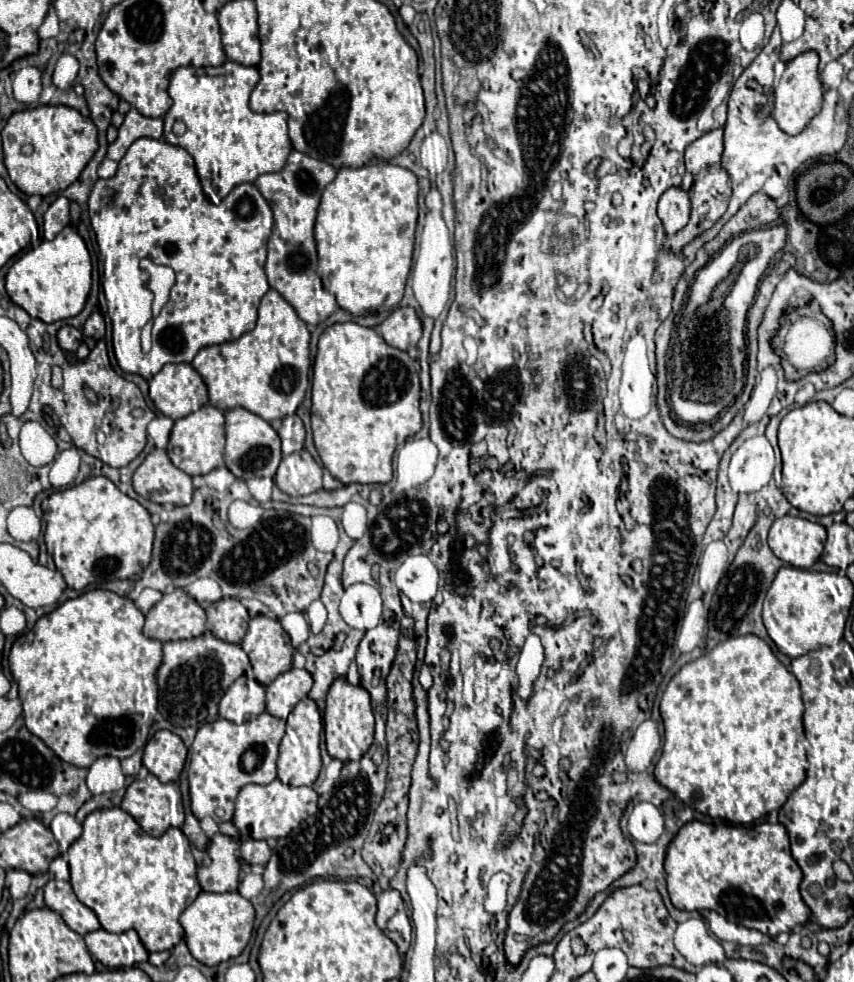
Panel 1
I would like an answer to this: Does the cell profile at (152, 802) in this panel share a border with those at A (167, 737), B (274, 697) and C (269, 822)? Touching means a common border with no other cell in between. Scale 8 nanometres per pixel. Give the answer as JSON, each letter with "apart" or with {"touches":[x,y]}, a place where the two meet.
{"A":{"touches":[162,780]},"B":"apart","C":"apart"}

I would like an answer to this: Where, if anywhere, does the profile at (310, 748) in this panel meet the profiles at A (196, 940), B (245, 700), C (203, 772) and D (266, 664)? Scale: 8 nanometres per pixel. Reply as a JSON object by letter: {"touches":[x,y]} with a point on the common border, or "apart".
{"A":"apart","B":"apart","C":{"touches":[278,748]},"D":"apart"}

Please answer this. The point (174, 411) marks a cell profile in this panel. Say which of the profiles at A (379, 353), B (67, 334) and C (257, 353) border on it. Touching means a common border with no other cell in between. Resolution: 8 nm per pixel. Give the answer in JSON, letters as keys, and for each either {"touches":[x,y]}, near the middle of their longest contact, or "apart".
{"A":"apart","B":"apart","C":{"touches":[203,381]}}

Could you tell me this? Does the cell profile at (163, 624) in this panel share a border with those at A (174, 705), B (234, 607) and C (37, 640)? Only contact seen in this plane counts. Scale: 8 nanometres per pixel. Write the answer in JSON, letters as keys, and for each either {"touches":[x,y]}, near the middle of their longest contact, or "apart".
{"A":{"touches":[185,638]},"B":{"touches":[206,619]},"C":{"touches":[149,636]}}

